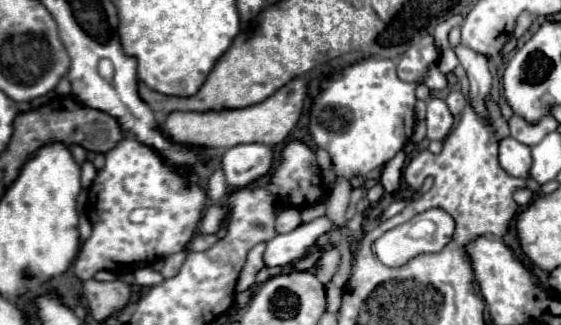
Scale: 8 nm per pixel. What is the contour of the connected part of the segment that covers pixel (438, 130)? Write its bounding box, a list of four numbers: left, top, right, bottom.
[426,98,454,140]

